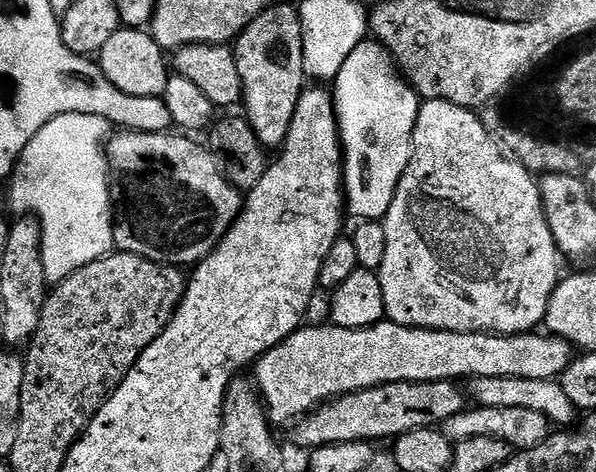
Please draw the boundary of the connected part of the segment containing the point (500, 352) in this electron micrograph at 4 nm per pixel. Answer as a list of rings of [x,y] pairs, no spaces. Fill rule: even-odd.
[[[333,322],[320,324],[317,328],[308,328],[309,326],[300,327],[297,332],[290,334],[276,348],[272,348],[265,356],[260,357],[254,365],[254,379],[256,386],[260,390],[260,395],[264,401],[264,407],[268,410],[268,419],[273,425],[279,424],[291,425],[293,422],[305,417],[309,412],[315,412],[321,404],[326,404],[330,400],[336,400],[340,396],[345,396],[351,392],[361,392],[367,388],[380,388],[390,382],[438,382],[439,380],[450,380],[453,382],[468,382],[477,376],[482,378],[546,378],[554,380],[564,375],[564,371],[572,365],[574,359],[574,349],[572,345],[567,344],[561,336],[543,334],[533,330],[531,332],[521,332],[515,336],[502,336],[491,332],[451,332],[450,330],[434,330],[433,328],[411,328],[401,324],[391,322],[381,322],[370,325],[369,328],[346,329],[340,328]]]

